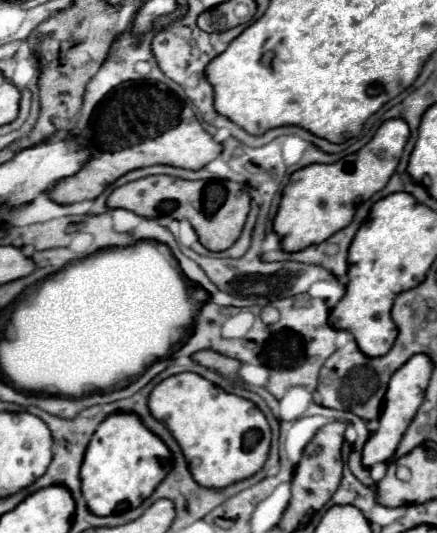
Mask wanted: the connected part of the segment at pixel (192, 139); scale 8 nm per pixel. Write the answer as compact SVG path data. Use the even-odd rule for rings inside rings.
M184 110L180 114L180 122L172 126L172 130L164 130L164 134L156 134L156 138L144 138L144 142L136 142L136 146L124 146L124 150L108 150L106 154L96 154L84 170L76 172L72 178L62 178L54 190L50 192L50 198L58 204L74 204L82 200L94 200L98 198L106 186L116 182L120 176L124 176L130 170L142 168L142 166L154 166L154 164L168 164L178 168L190 168L200 170L214 158L218 158L222 152L222 144L218 144L196 120L194 110Z

